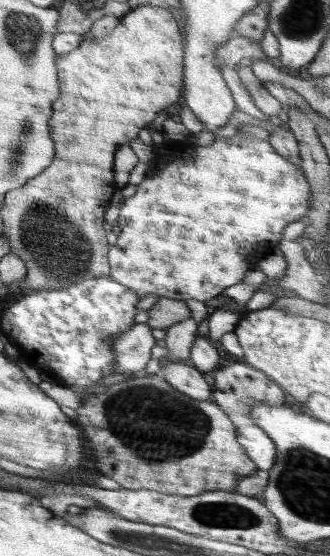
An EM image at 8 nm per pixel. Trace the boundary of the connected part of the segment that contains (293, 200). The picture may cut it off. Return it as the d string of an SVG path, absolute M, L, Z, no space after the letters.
M236 134L232 138L216 138L212 146L193 147L192 145L184 144L184 149L188 154L191 154L193 160L180 158L180 152L176 154L176 158L170 156L170 150L165 156L169 158L168 163L164 164L164 168L160 172L156 172L151 178L145 178L141 184L136 186L136 194L121 201L119 207L118 226L122 228L118 235L116 244L109 246L108 261L110 268L110 276L116 279L116 282L136 291L138 297L144 298L148 293L154 293L160 297L171 298L174 300L205 300L214 298L222 293L225 288L234 286L239 282L243 282L246 272L257 267L262 256L258 256L258 248L262 242L279 242L282 239L282 232L290 224L297 220L304 219L308 214L308 201L310 199L310 186L307 178L301 169L298 169L295 164L283 158L271 146L271 143L262 139L247 138L243 134Z

